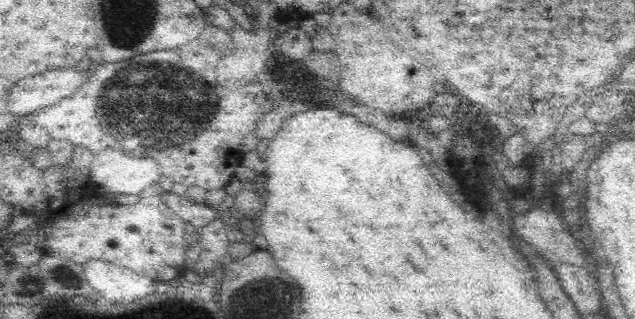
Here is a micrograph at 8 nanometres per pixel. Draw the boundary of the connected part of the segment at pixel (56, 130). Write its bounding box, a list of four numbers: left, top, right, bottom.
[31,25,266,184]

